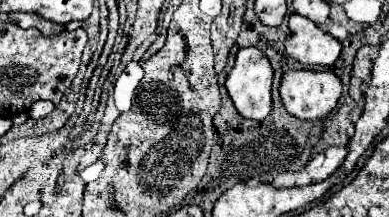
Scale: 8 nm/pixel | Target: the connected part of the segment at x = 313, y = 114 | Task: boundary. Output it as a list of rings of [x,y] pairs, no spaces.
[[[293,69],[283,75],[279,93],[285,109],[293,117],[321,119],[335,109],[343,85],[331,71]]]

